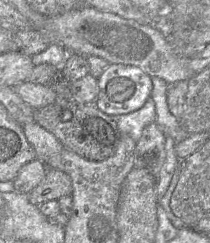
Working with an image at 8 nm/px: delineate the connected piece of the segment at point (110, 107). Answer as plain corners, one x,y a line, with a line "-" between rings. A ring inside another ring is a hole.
109,64
98,80
95,105
115,118
141,108
152,92
152,77
137,66

